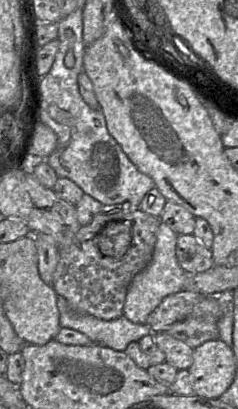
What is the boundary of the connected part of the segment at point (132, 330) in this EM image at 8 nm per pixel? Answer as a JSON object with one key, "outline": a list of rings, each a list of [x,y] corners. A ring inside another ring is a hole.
{"outline":[[[58,295],[59,324],[61,328],[70,328],[85,334],[95,344],[104,345],[116,351],[125,351],[129,343],[152,334],[146,324],[136,324],[124,315],[114,320],[101,320],[87,313],[74,311],[67,300]]]}

